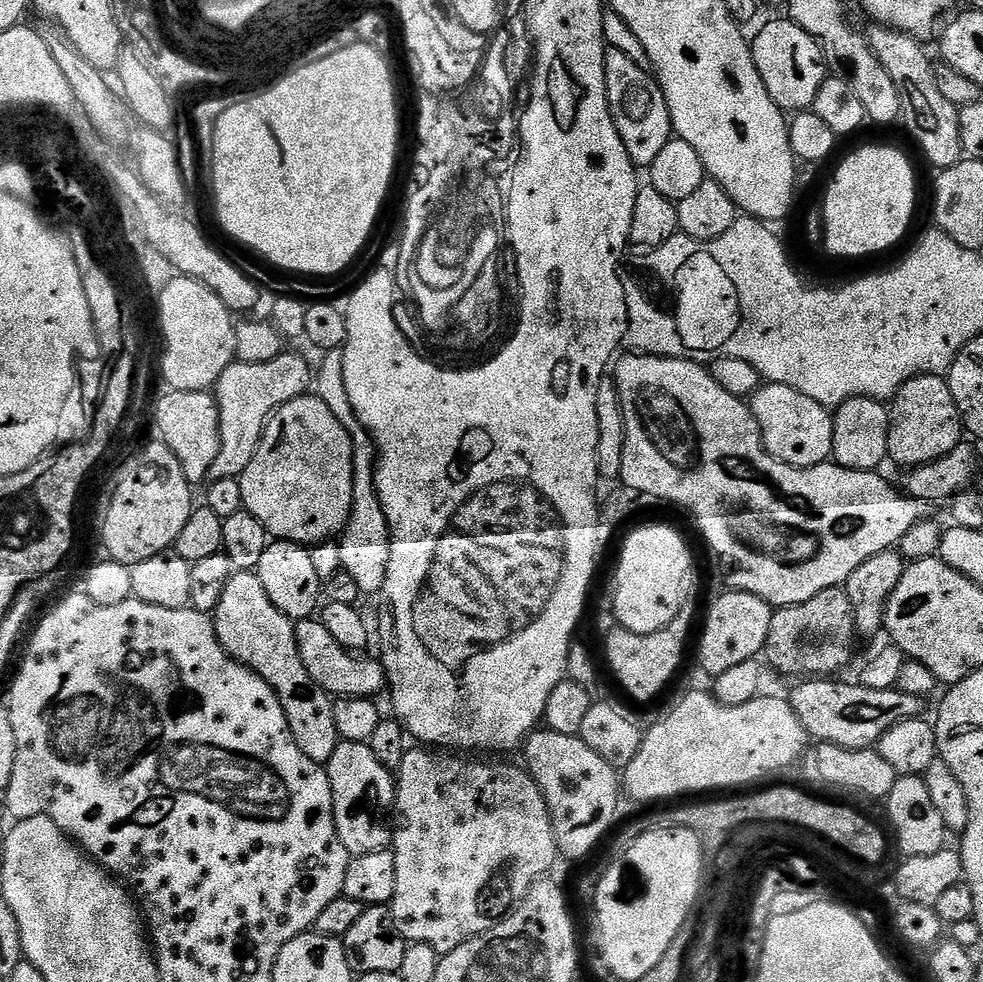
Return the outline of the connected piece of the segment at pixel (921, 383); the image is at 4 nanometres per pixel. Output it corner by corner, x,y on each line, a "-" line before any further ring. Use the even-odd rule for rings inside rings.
915,376
900,388
894,397
890,408
888,421
888,460
891,463
901,464
901,469
916,468
920,464
932,464
938,458
950,454
962,443
962,425
958,406
954,402
954,394
950,394
950,386
944,376

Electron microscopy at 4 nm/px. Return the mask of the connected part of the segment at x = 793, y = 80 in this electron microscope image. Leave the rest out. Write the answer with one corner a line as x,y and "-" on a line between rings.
781,18
772,20
760,28
760,33
751,37
754,66
758,66
758,74
762,74
762,82
774,98
778,107
785,113
797,114
811,109
814,98
818,98
818,90
826,78
826,61
820,44
802,26
793,20

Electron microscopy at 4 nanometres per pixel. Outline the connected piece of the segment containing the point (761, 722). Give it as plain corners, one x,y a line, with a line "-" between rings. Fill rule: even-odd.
711,691
708,692
692,692
665,720
660,720
651,729
645,731
644,741
638,750
638,754
634,758
634,762
630,762
628,767
622,772
622,788
625,793
628,792
636,800
668,800
671,796
684,796
687,792
708,792
711,788
736,788
739,784
752,784
755,780
760,780
763,776
768,776
771,772
776,772
779,768
788,768
792,763
799,761
806,752
806,733
802,722
798,722
798,714
794,714
791,703
787,699
784,700
780,696
767,696
761,694
756,699
746,702
742,706
726,706
716,699

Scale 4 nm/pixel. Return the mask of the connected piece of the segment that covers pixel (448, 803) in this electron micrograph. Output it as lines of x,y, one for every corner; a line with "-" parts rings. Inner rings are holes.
412,746
395,777
394,835
390,848
396,854
398,886
394,886
390,905
392,921
405,940
430,946
439,954
452,952
499,924
520,905
537,880
551,873
548,871
558,861
550,810
535,778
523,767
475,764
460,756
463,755

